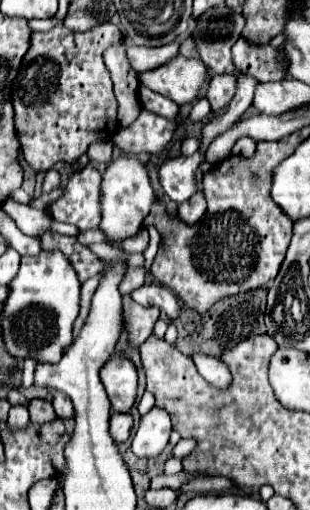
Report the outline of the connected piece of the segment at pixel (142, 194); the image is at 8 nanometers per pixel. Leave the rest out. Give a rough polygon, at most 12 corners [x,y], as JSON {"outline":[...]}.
{"outline":[[110,161],[100,183],[106,243],[142,229],[158,199],[146,163]]}

